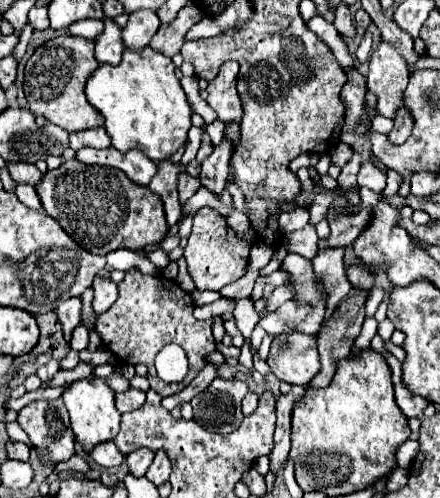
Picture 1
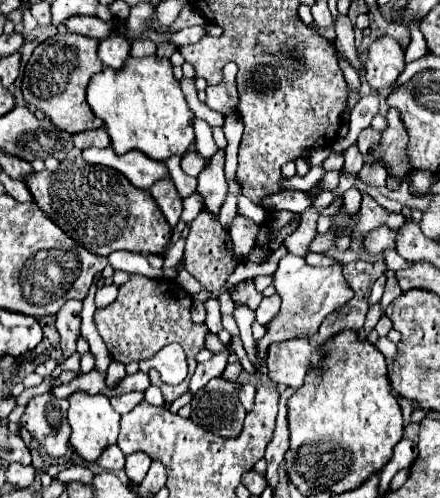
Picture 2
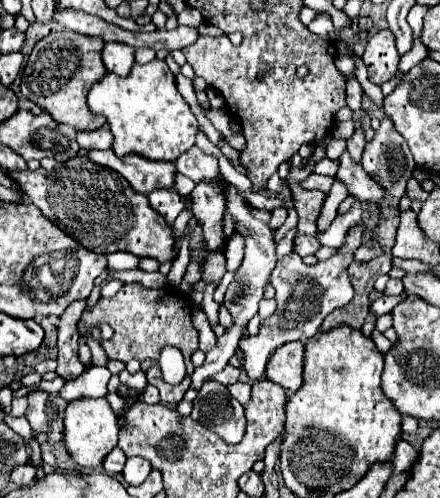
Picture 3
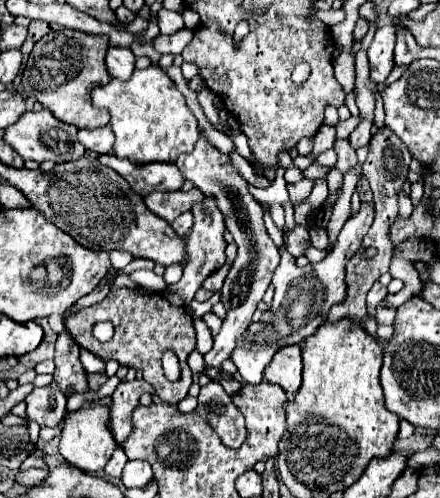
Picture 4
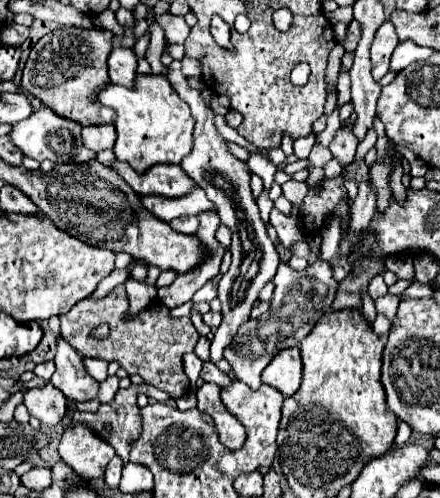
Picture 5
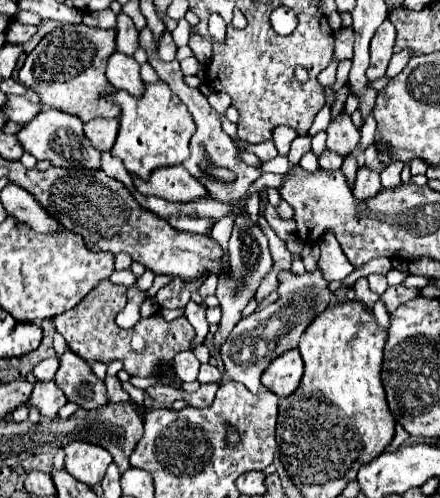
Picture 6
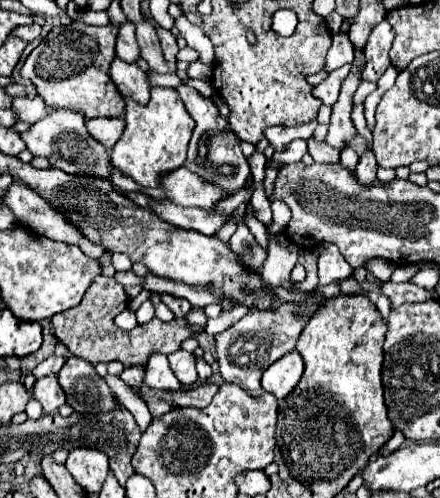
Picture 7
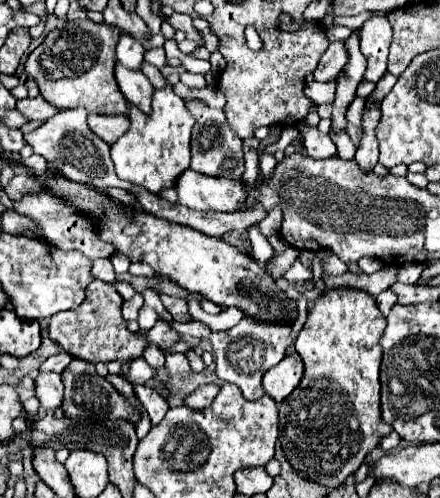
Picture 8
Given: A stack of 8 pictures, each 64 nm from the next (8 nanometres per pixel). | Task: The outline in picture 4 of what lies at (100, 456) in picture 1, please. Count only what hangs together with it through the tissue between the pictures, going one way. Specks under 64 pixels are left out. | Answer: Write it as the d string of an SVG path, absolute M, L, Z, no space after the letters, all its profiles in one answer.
M116 448L114 456L108 460L108 464L106 464L104 472L106 472L110 478L120 478L120 474L122 474L122 468L124 468L124 464L126 464L126 462L128 462L128 458L124 456L124 450Z

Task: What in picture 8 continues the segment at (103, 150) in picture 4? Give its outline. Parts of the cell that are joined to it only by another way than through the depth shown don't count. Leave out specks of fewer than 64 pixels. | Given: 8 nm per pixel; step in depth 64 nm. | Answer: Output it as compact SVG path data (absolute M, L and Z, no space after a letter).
M96 114L96 116L88 116L88 126L90 126L90 130L96 134L96 136L100 136L104 142L108 142L108 144L114 144L126 130L128 130L128 126L130 126L130 120L126 118L126 116L100 116L100 114Z

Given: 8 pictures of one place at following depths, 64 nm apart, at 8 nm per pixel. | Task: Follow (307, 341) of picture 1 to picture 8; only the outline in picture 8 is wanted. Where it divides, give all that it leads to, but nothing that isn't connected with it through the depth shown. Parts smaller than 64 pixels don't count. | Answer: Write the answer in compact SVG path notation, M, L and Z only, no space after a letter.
M296 352L284 356L280 364L276 364L264 374L264 392L272 396L276 402L282 402L298 386L302 372L304 372L304 364Z

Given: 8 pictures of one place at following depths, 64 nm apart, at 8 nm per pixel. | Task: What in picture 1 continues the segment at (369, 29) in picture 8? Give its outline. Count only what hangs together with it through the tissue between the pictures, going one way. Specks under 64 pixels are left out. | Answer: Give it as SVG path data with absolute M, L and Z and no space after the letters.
M380 42L368 60L368 90L378 96L378 114L394 118L396 108L402 106L402 92L408 86L406 60L398 50Z

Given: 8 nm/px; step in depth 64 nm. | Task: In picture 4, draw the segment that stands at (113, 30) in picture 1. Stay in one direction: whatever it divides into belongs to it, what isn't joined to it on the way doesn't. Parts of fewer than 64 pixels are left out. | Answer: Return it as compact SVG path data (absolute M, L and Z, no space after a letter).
M120 46L108 48L106 66L108 66L108 72L112 78L130 80L132 72L134 72L134 62L136 62L136 56L132 54L130 48L120 48Z

